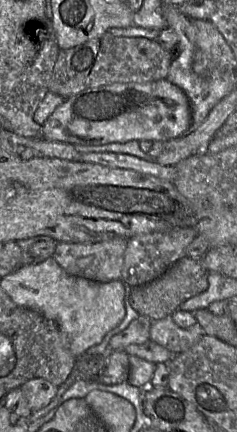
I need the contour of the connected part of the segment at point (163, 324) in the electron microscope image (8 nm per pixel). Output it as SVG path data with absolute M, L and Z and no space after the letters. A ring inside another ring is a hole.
M172 316L153 320L150 328L150 340L167 348L174 355L190 349L203 335L206 334L198 323L187 329L182 329L175 324Z

